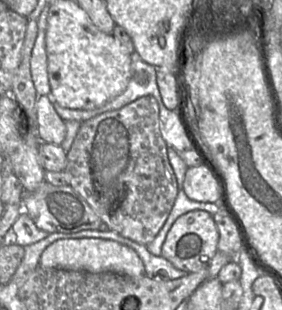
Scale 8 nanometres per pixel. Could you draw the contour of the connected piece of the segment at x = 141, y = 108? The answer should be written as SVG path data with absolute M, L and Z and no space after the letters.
M144 96L118 110L107 111L81 123L66 153L64 169L68 184L97 213L103 223L121 236L147 246L166 222L178 194L178 184L161 136L159 108L151 96Z

